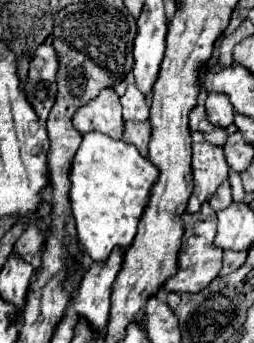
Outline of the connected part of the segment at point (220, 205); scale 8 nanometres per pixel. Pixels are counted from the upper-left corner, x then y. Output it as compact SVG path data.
M223 182L223 184L217 188L217 192L215 192L215 196L209 200L209 204L211 204L211 208L213 208L215 212L225 210L225 208L231 204L231 188L229 188L229 182Z

